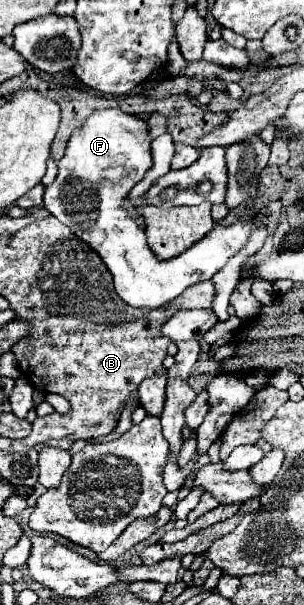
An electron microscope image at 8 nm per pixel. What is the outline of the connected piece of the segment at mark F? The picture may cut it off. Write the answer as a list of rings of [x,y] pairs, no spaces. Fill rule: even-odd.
[[[97,110],[73,130],[65,156],[59,160],[59,174],[43,192],[43,206],[101,256],[113,276],[115,292],[129,306],[137,308],[163,306],[177,298],[185,288],[211,280],[213,274],[217,274],[227,260],[247,244],[253,226],[267,224],[257,216],[233,226],[215,224],[215,228],[201,238],[201,242],[185,250],[185,254],[173,260],[159,260],[147,248],[145,232],[137,232],[141,228],[123,208],[129,192],[145,178],[151,166],[153,158],[147,122],[123,110]]]

